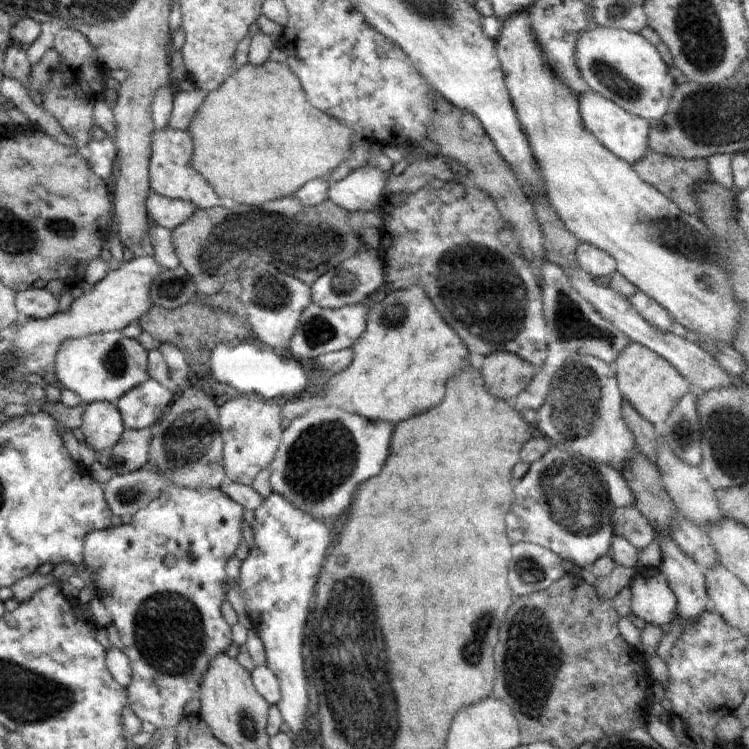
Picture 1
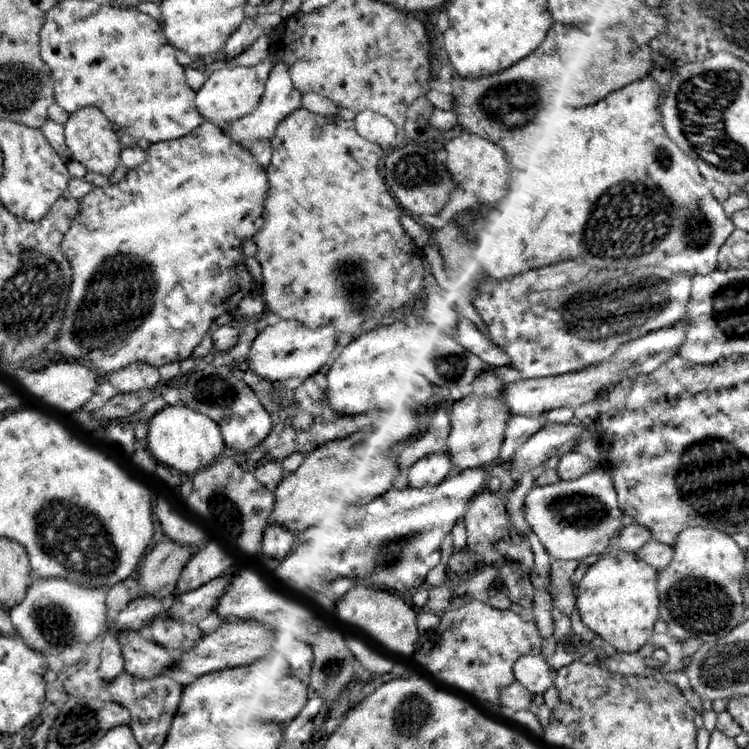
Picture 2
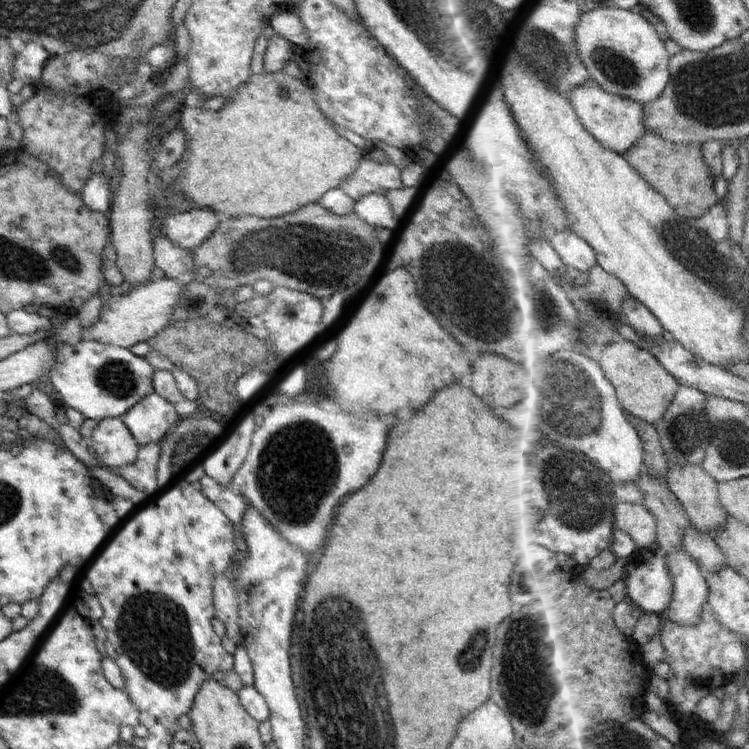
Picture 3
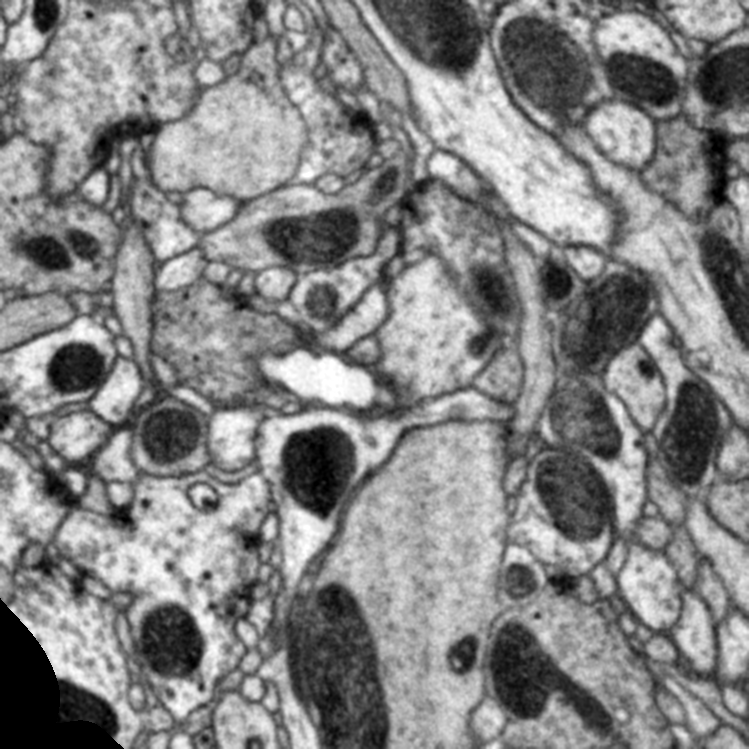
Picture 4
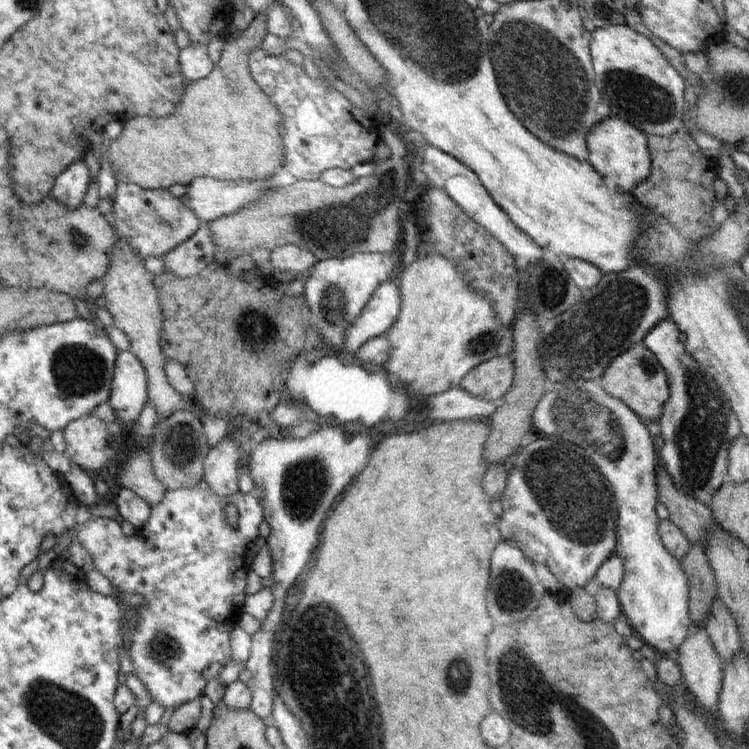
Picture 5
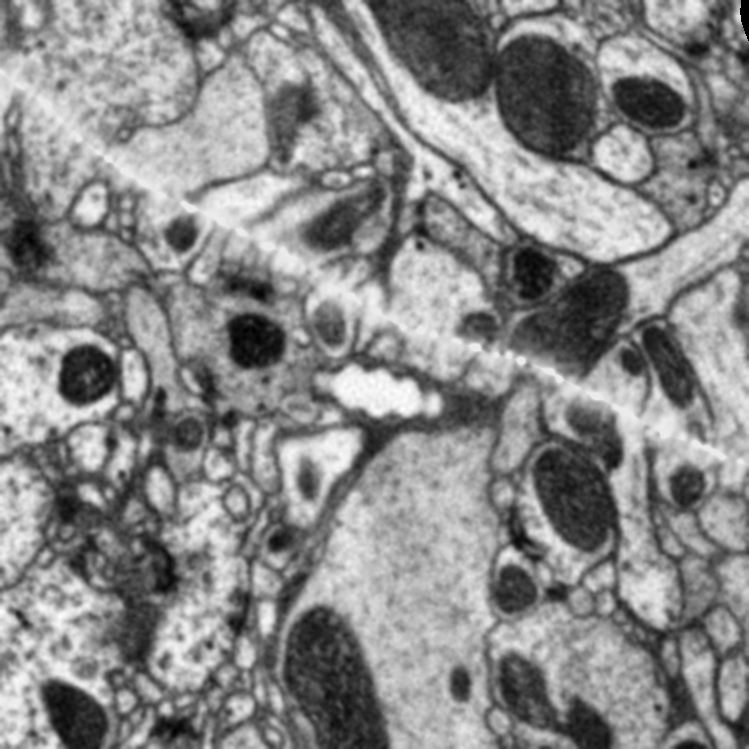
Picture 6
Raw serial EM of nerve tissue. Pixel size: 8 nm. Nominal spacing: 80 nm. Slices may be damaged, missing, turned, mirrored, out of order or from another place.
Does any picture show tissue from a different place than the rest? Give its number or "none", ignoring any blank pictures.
2

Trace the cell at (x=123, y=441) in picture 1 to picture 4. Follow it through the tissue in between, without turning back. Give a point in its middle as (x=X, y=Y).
(x=112, y=463)

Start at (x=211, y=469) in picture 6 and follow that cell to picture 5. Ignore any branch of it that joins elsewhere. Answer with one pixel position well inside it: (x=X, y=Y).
(x=222, y=465)

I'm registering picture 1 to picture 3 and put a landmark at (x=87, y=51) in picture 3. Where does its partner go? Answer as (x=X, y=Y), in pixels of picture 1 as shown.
(x=94, y=28)

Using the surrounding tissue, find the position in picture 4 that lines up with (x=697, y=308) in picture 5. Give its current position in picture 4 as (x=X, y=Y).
(x=692, y=306)

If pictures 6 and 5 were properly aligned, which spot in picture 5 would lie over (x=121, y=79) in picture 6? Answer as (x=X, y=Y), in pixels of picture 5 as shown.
(x=109, y=69)

